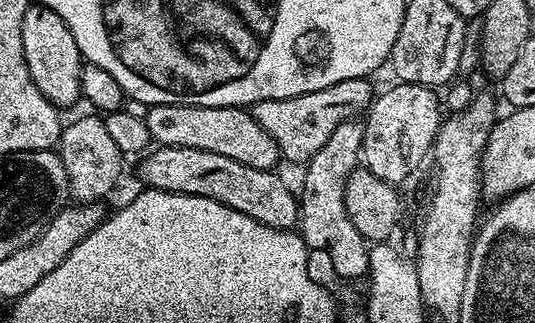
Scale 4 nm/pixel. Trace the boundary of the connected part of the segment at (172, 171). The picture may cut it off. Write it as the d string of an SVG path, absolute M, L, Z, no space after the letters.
M157 146L146 151L137 162L137 176L145 188L211 198L272 228L293 230L298 227L298 197L294 189L292 192L276 176L276 171L267 168L255 170L255 166L243 166L243 162L235 162L235 158L211 154L211 150L199 150L191 146Z

